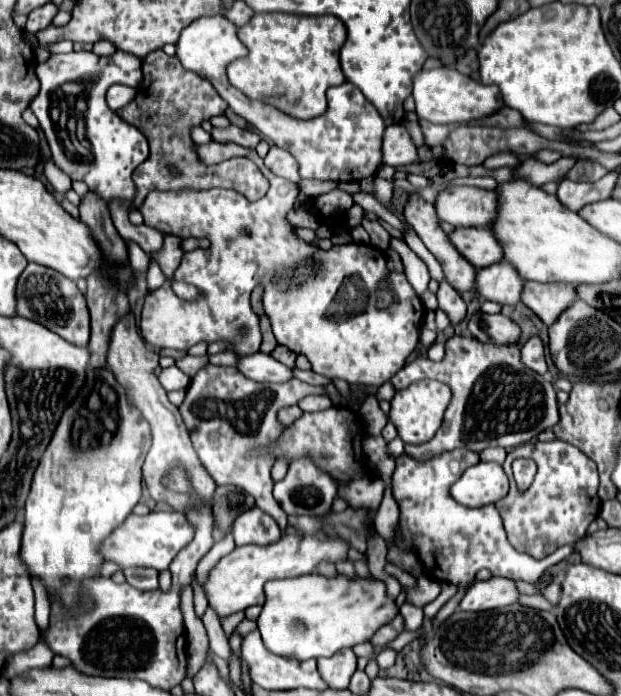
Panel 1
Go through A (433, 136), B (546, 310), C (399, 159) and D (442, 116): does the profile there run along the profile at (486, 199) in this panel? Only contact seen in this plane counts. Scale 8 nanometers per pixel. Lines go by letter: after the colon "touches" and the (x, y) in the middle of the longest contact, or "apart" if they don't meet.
A: apart
B: apart
C: apart
D: apart

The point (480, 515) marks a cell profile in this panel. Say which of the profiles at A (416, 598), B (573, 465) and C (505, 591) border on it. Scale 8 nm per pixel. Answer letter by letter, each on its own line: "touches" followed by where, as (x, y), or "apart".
A: touches (430, 577)
B: touches (522, 551)
C: touches (504, 577)

